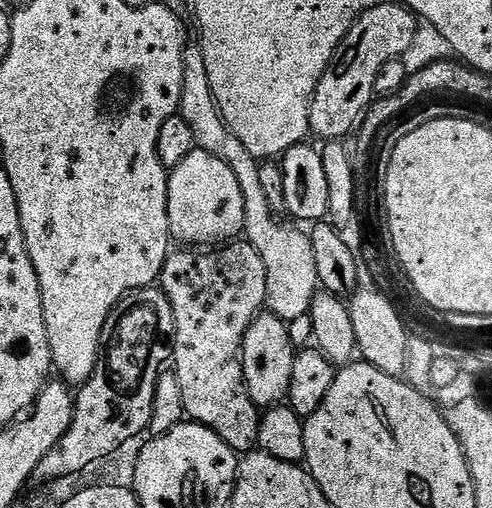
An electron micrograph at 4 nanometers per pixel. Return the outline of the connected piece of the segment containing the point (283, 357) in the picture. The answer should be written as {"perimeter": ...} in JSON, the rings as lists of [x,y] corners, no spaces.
{"perimeter":[[[268,310],[254,318],[241,343],[241,365],[245,388],[258,409],[272,409],[288,397],[294,355],[295,346],[289,337],[286,321]]]}

